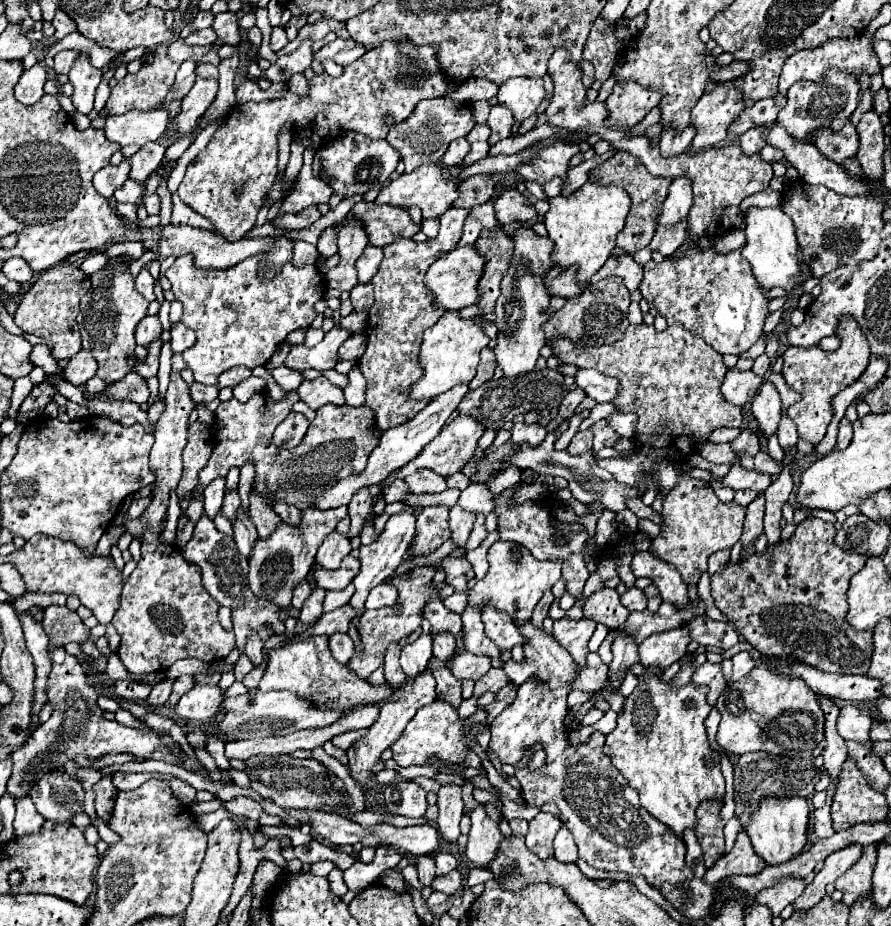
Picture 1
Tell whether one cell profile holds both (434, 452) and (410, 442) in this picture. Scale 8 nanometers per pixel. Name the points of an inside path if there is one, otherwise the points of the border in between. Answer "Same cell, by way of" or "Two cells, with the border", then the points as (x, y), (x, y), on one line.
Two cells, with the border (380, 485), (391, 473), (399, 471), (410, 460), (416, 458), (438, 436), (444, 426)

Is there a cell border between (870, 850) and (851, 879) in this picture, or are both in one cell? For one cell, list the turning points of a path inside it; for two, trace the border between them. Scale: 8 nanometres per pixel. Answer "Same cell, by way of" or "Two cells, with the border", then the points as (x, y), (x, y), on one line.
Same cell, by way of (865, 868)

